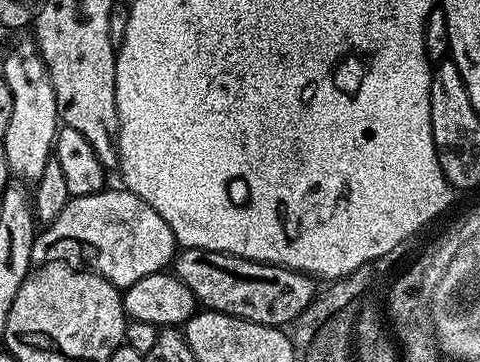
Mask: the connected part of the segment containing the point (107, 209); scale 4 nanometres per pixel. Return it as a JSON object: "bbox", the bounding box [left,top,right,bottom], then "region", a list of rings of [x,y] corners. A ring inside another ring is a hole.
{"bbox":[39,189,177,289],"region":[[[103,189],[99,193],[90,193],[87,196],[72,196],[66,201],[56,218],[44,228],[46,231],[42,239],[40,236],[39,241],[40,244],[42,241],[45,245],[51,245],[63,239],[85,243],[95,255],[91,265],[92,270],[108,279],[117,288],[126,289],[146,275],[158,273],[166,268],[174,251],[177,251],[177,244],[169,225],[145,200],[139,199],[129,190],[117,189],[113,191]]]}

